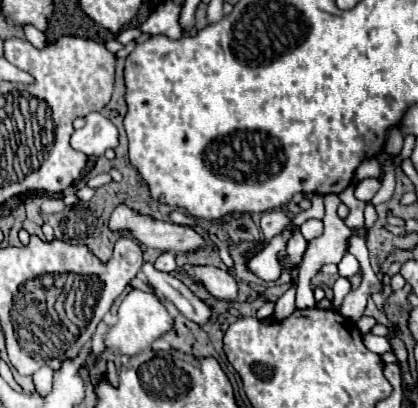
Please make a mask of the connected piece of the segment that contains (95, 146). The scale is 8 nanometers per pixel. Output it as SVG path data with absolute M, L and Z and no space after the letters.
M92 112L86 116L86 126L72 134L70 146L86 156L100 156L108 148L118 146L118 130L106 116Z

